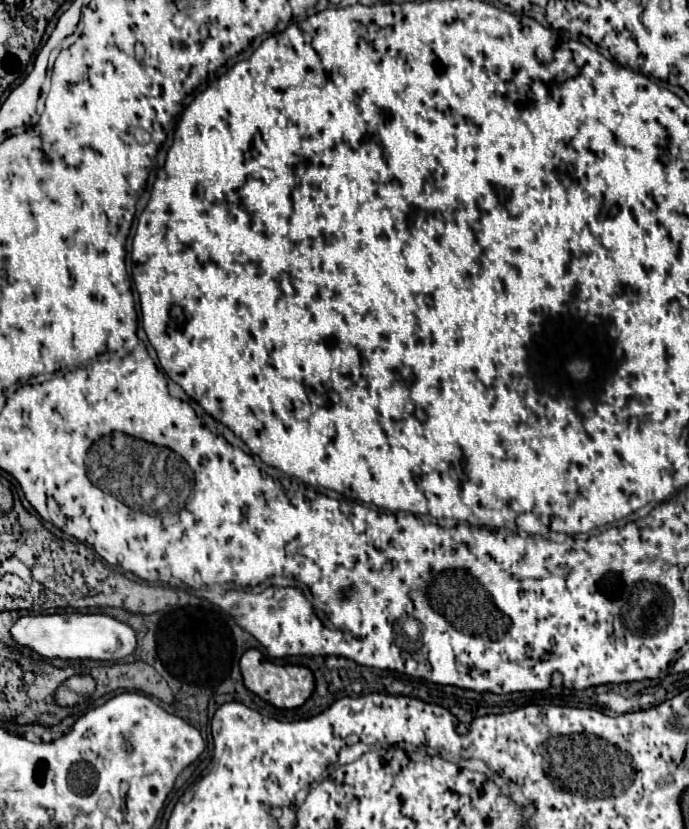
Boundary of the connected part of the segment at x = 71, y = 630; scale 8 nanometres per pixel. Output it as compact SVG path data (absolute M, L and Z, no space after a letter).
M55 613L55 615L27 615L21 617L13 629L13 639L23 645L31 647L39 655L47 659L97 659L97 661L115 661L127 657L137 647L135 631L105 613Z

